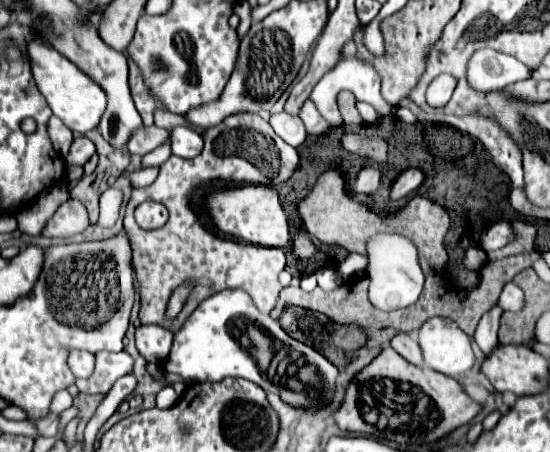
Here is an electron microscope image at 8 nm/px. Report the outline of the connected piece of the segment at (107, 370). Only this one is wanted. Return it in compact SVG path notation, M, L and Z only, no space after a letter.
M100 351L96 353L96 369L92 377L88 379L76 379L76 387L80 393L102 393L106 395L110 387L126 373L130 373L134 367L134 359L130 353L120 351L120 353L110 353L110 351Z

